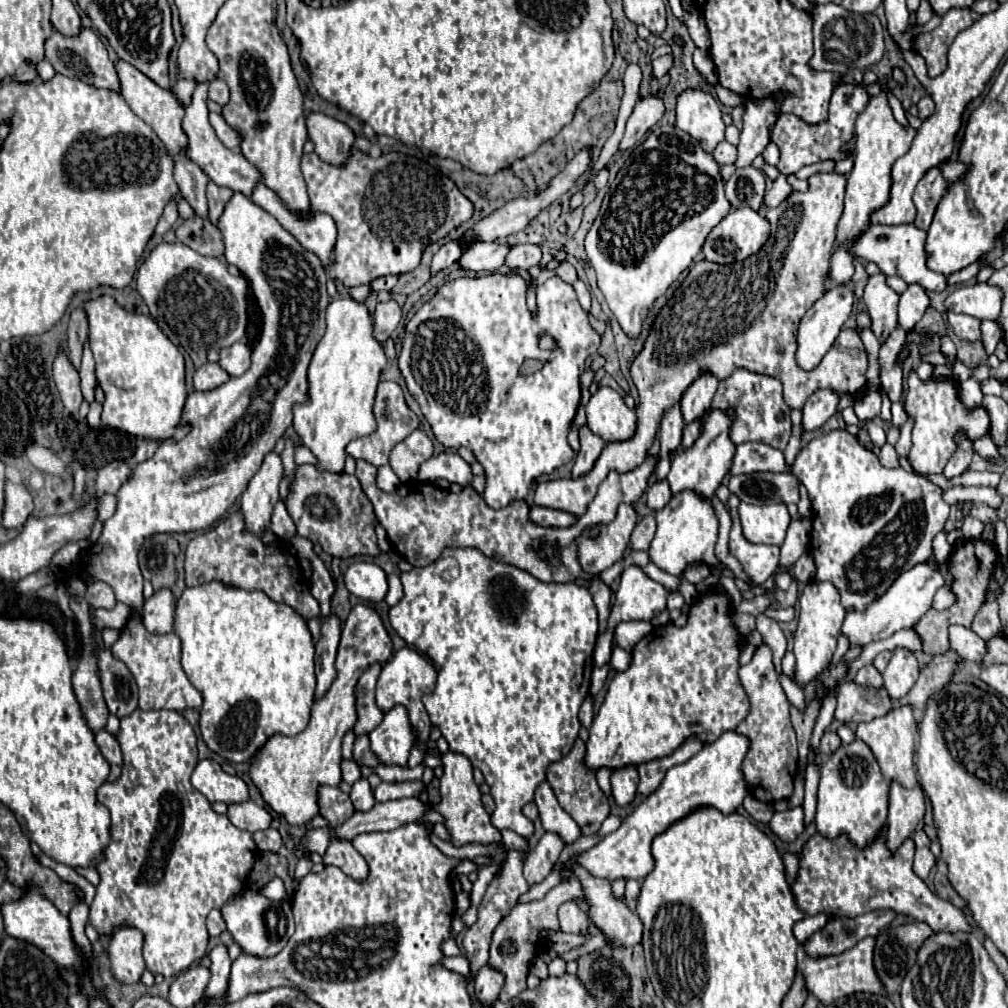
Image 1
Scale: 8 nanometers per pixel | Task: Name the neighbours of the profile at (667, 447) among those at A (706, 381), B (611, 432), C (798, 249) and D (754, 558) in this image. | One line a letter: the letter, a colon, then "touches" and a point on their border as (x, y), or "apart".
A: touches (681, 414)
B: apart
C: touches (663, 416)
D: apart

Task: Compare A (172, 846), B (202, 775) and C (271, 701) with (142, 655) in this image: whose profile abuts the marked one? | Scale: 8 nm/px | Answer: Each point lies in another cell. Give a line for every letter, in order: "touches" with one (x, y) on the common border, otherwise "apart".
A: touches (159, 710)
B: apart
C: touches (186, 673)

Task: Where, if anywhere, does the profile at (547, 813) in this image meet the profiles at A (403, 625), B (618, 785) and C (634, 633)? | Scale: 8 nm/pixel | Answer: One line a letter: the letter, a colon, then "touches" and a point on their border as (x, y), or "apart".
A: touches (536, 789)
B: apart
C: apart

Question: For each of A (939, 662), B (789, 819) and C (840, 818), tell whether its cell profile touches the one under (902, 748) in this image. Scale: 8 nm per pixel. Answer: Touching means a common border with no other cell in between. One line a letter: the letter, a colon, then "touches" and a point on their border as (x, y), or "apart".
A: touches (906, 703)
B: apart
C: touches (874, 758)

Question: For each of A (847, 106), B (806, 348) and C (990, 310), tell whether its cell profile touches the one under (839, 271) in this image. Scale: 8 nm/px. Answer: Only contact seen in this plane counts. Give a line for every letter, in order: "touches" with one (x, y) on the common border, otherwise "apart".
A: touches (858, 115)
B: touches (838, 284)
C: apart

